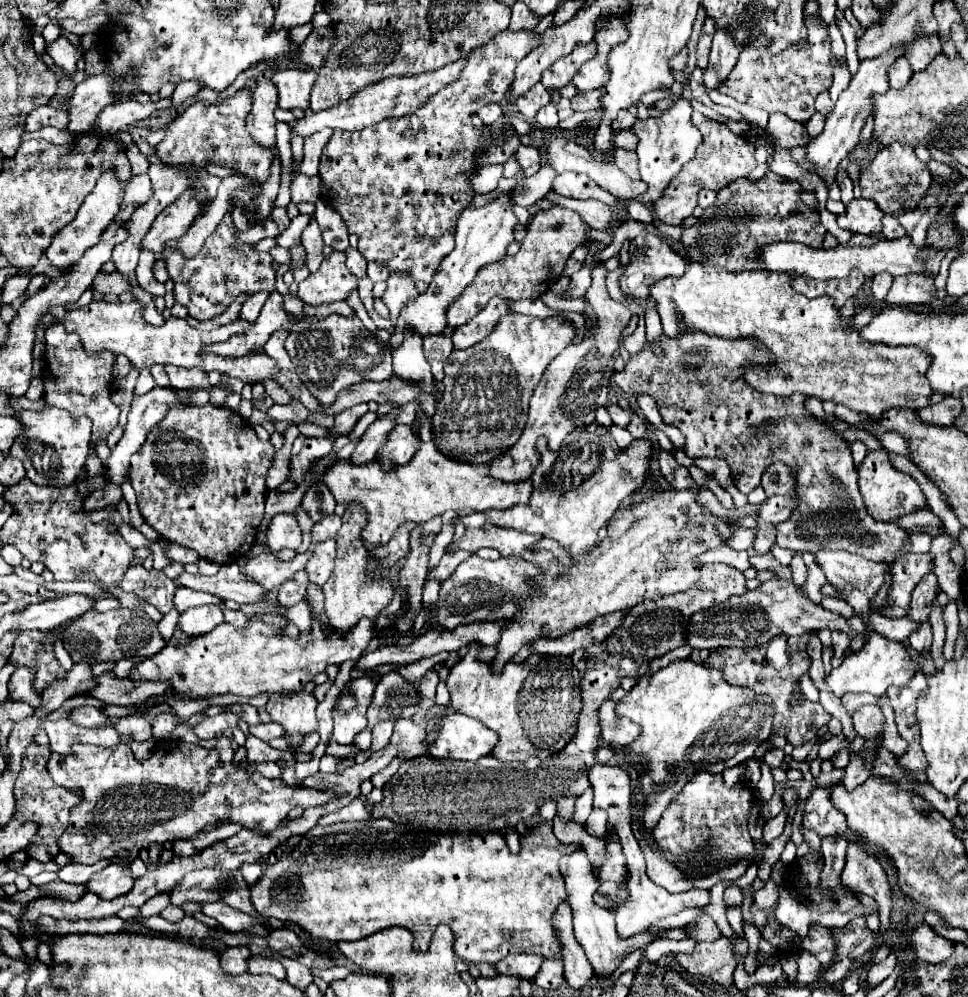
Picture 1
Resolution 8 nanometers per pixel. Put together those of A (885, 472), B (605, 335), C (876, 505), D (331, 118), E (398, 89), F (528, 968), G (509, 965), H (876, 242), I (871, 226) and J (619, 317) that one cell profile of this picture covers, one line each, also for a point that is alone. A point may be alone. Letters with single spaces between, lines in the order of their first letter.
A C
B J
D E
F G
H
I

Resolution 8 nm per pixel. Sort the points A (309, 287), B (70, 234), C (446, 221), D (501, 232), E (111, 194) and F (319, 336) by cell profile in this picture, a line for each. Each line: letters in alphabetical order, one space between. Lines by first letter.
A
B E
C
D
F

